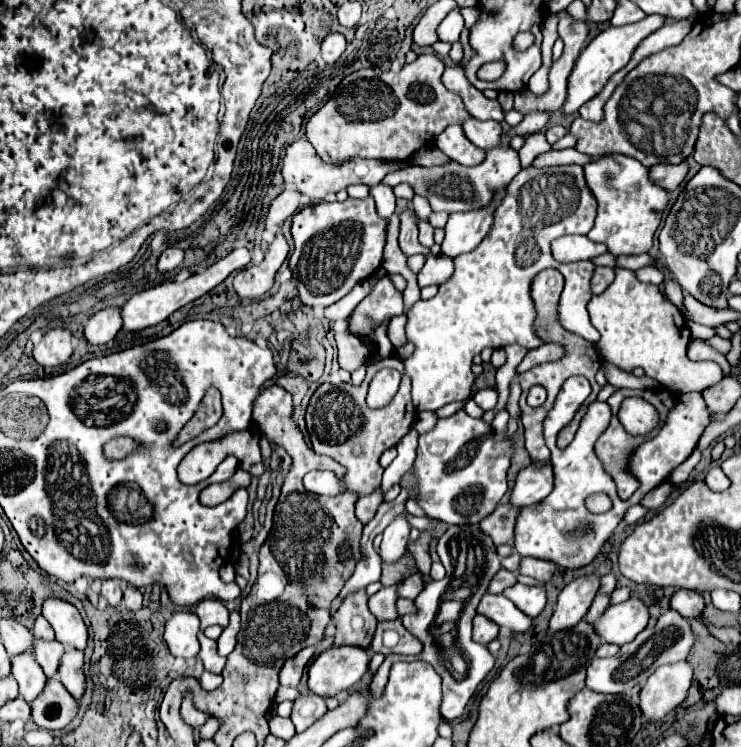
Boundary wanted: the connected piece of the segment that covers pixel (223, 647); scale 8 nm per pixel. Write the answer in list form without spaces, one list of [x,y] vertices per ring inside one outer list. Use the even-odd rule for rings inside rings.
[[[233,611],[230,613],[229,625],[225,627],[223,635],[219,637],[219,655],[227,657],[235,645],[237,645],[237,635],[239,635],[239,629],[241,629],[241,621],[239,621],[239,611]]]

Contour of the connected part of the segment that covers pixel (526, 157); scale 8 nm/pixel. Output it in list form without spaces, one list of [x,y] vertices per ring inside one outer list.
[[[533,133],[525,139],[525,145],[521,147],[519,151],[519,157],[521,157],[521,167],[529,167],[531,161],[541,155],[541,153],[547,153],[551,149],[551,145],[547,143],[545,135],[543,133]]]

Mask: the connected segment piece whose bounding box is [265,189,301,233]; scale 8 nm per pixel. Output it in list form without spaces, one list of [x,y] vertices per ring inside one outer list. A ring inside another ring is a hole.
[[[285,189],[269,207],[269,215],[265,219],[267,231],[277,233],[281,229],[281,223],[285,223],[285,219],[289,219],[299,209],[299,201],[301,201],[301,193]]]

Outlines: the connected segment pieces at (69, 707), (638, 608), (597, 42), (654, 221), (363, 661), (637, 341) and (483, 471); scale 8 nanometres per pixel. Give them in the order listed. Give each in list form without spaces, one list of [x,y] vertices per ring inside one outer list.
[[[49,679],[45,693],[37,697],[37,701],[33,701],[31,711],[33,711],[33,721],[41,729],[59,731],[73,721],[73,717],[79,711],[79,705],[71,697],[71,693],[63,687],[61,681]]]
[[[629,597],[625,603],[611,605],[605,609],[599,621],[595,621],[595,631],[605,643],[625,645],[631,643],[649,621],[649,611],[641,599]]]
[[[647,15],[645,19],[641,19],[641,21],[637,21],[637,23],[631,23],[631,25],[623,25],[623,27],[611,27],[611,25],[609,25],[609,27],[605,27],[605,29],[581,51],[579,59],[575,61],[573,71],[571,71],[571,75],[569,75],[567,101],[563,103],[561,111],[563,111],[565,115],[573,115],[573,113],[579,111],[579,107],[581,107],[583,103],[587,103],[589,99],[593,99],[595,95],[599,95],[599,93],[603,91],[605,83],[609,81],[609,77],[611,77],[613,73],[617,73],[619,69],[623,69],[623,67],[629,63],[629,59],[631,59],[635,47],[637,47],[645,37],[649,37],[653,31],[657,31],[657,29],[663,27],[663,25],[665,25],[665,17],[661,17],[661,15]]]
[[[605,155],[585,167],[585,179],[593,191],[599,207],[593,229],[587,233],[595,243],[607,245],[613,255],[637,255],[647,253],[653,245],[653,235],[661,223],[669,193],[649,181],[649,169],[637,159],[625,155]]]
[[[331,647],[309,667],[309,689],[319,697],[337,697],[363,679],[369,653],[357,647]]]
[[[617,267],[615,273],[615,281],[587,305],[591,323],[601,333],[601,339],[595,345],[599,355],[627,373],[635,367],[643,367],[647,377],[657,379],[677,393],[705,391],[719,383],[721,367],[715,361],[691,361],[687,357],[691,331],[687,329],[681,311],[659,291],[659,287],[637,281],[635,273],[627,269]]]
[[[457,411],[447,419],[447,435],[421,435],[417,459],[413,465],[413,477],[417,479],[415,501],[431,519],[445,521],[449,525],[475,525],[481,523],[501,501],[507,491],[507,469],[513,453],[513,439],[499,437],[495,443],[495,435],[491,433],[491,425],[483,419],[473,419],[465,411]]]

